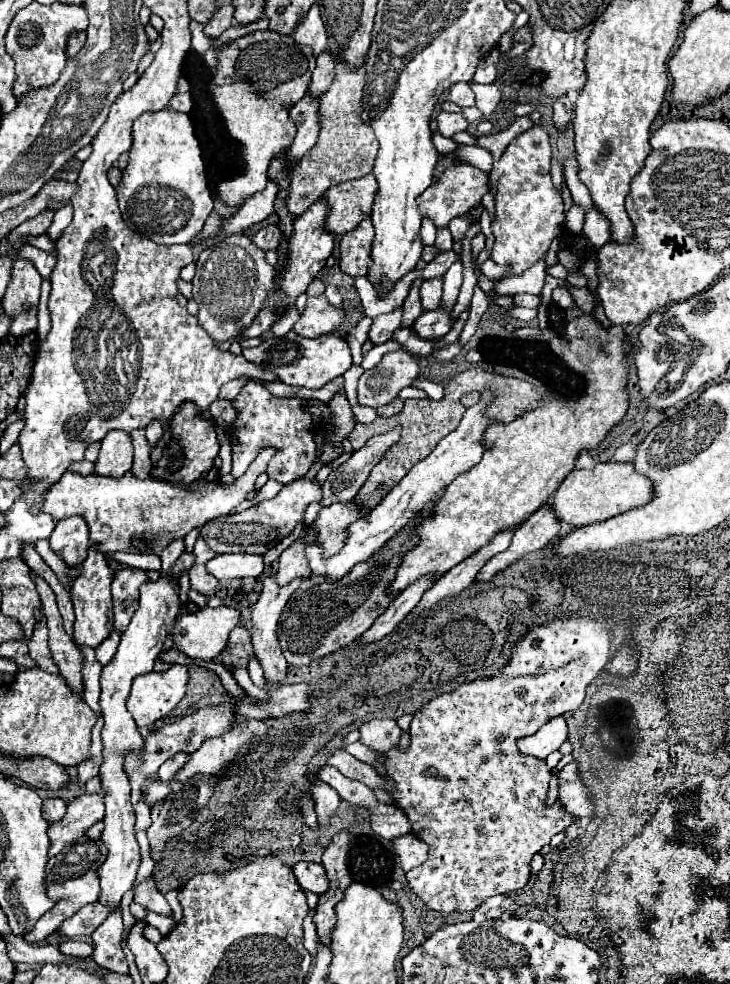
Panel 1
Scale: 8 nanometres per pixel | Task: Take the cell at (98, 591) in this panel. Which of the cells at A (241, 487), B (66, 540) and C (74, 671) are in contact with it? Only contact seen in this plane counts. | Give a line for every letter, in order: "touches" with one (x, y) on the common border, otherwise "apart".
A: touches (98, 549)
B: touches (85, 556)
C: touches (73, 641)

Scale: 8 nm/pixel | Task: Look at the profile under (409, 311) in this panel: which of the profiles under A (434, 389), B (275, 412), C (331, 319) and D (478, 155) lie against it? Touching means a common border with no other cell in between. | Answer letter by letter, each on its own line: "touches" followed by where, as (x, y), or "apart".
A: apart
B: apart
C: apart
D: apart

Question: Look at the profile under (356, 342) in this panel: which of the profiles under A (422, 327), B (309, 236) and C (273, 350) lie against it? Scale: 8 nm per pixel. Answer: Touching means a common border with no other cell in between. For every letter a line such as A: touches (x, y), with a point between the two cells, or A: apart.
A: apart
B: apart
C: touches (349, 350)

